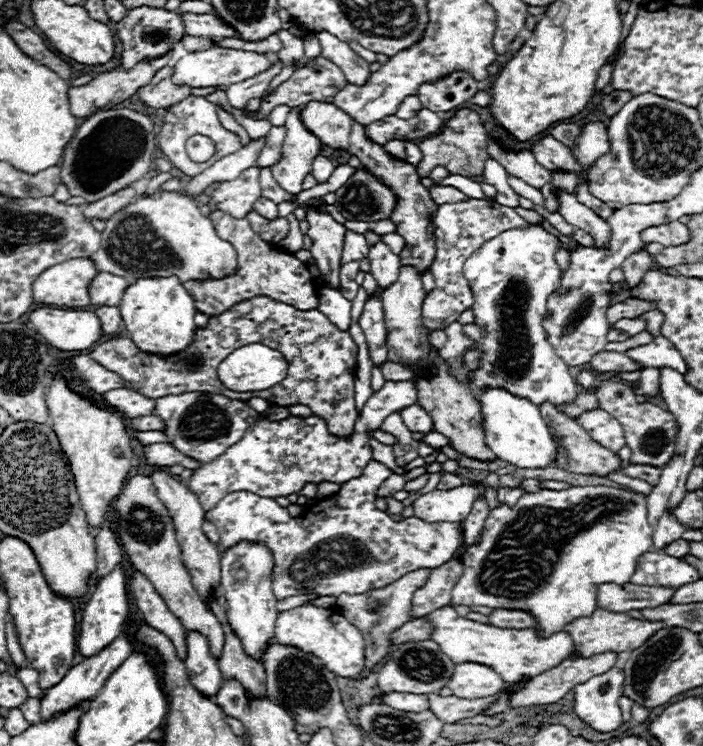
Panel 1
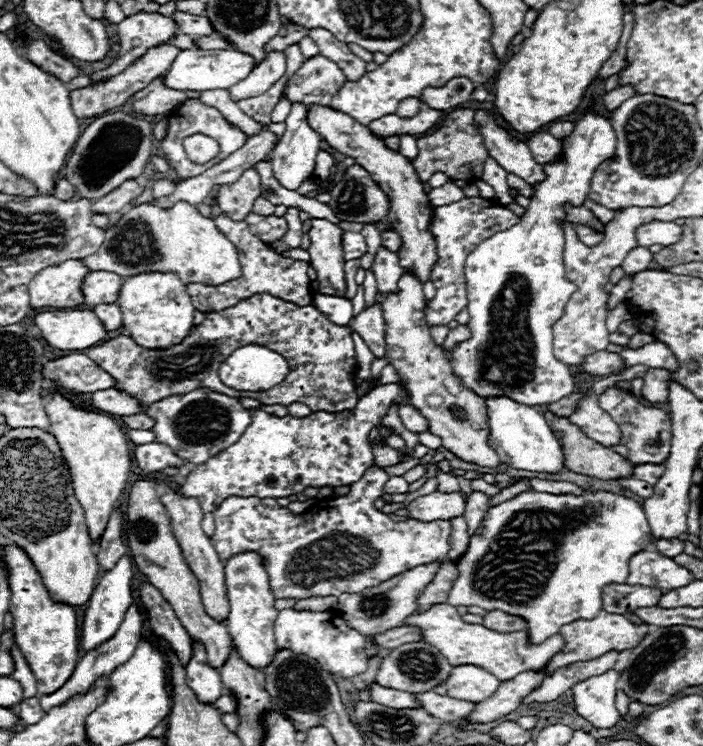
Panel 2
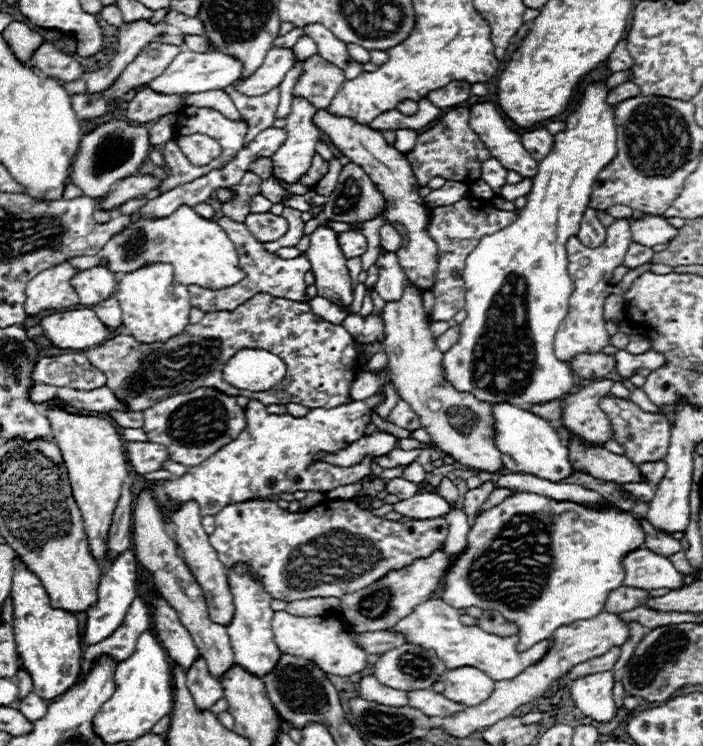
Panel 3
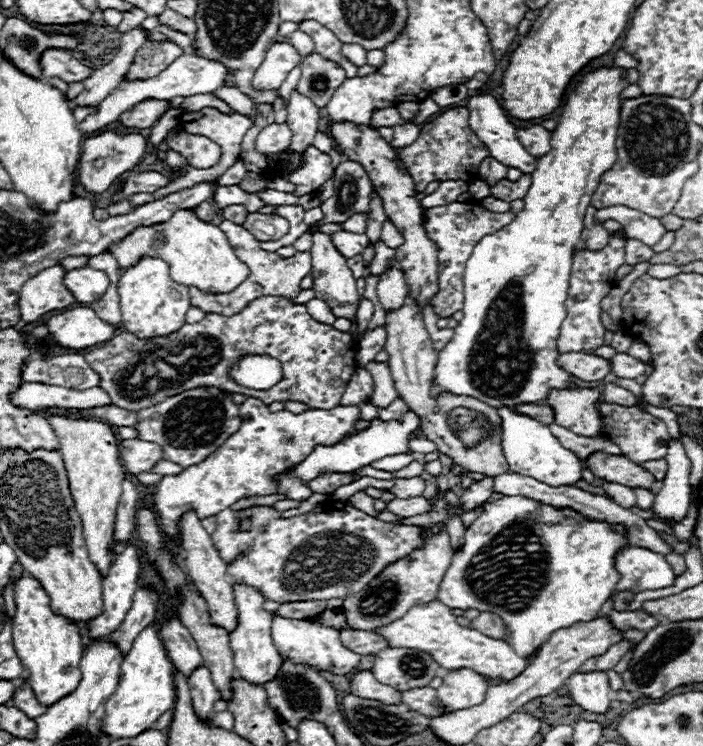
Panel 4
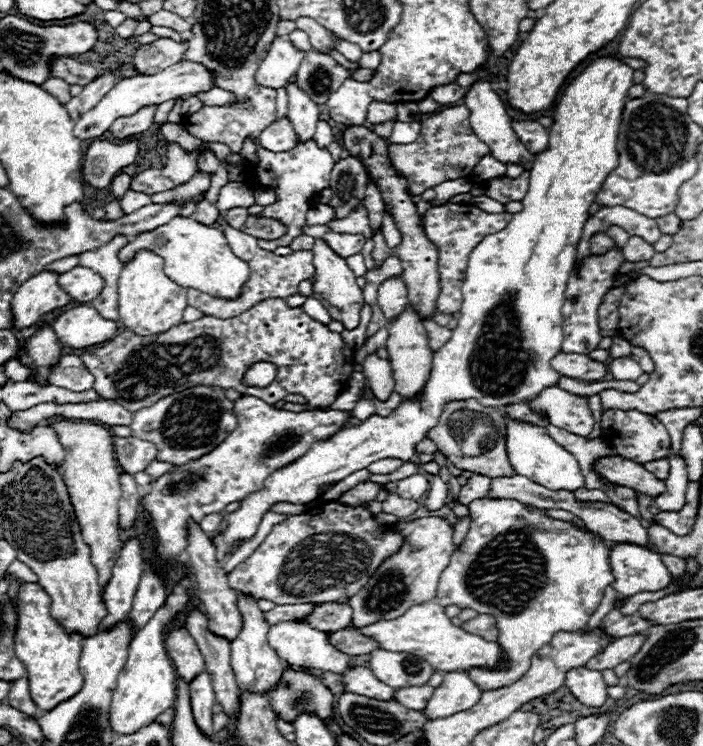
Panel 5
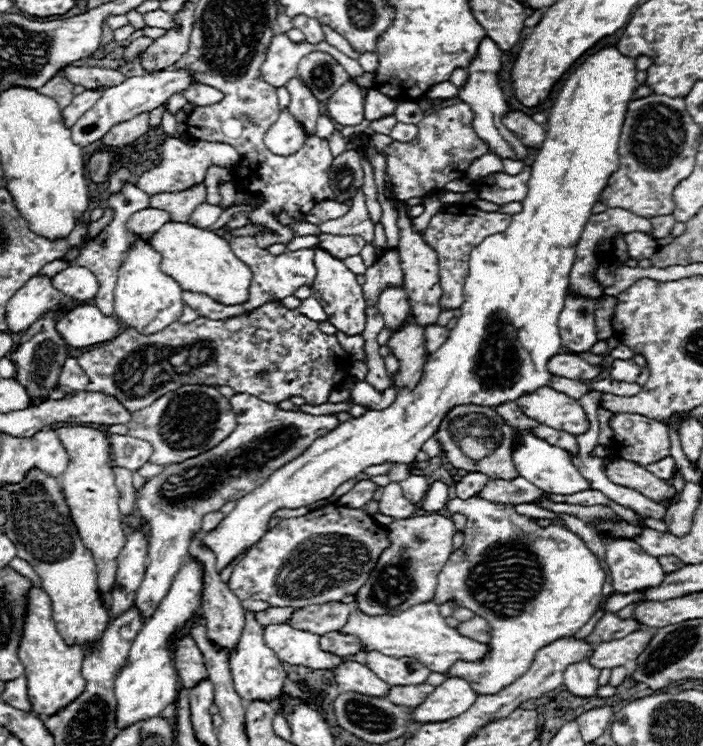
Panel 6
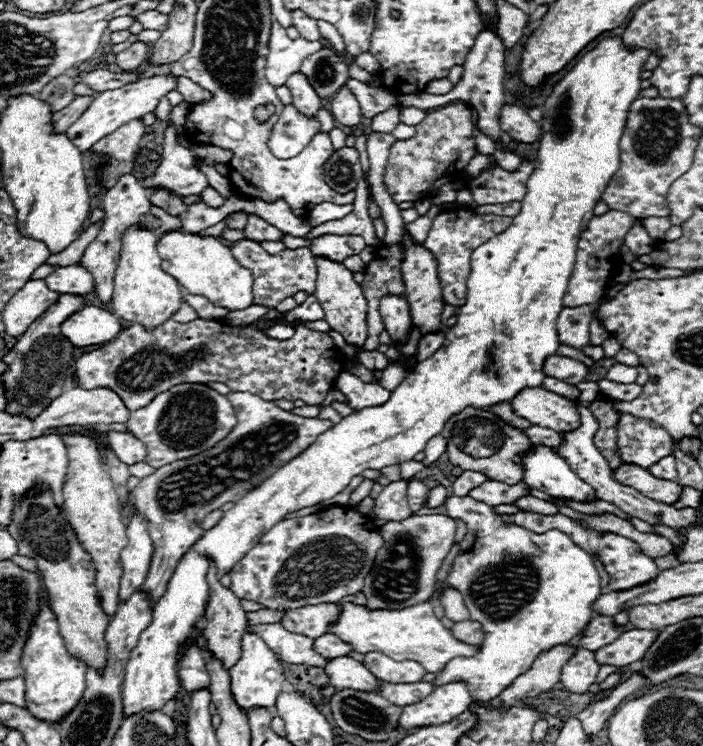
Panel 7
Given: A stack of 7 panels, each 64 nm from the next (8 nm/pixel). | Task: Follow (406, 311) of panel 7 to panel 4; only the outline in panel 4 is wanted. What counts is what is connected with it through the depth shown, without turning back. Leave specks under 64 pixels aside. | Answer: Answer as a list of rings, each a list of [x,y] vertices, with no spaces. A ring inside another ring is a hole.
[[[400,268],[386,270],[378,282],[378,300],[384,306],[384,310],[392,312],[400,308],[406,296],[408,296],[408,284],[404,280],[402,270]]]

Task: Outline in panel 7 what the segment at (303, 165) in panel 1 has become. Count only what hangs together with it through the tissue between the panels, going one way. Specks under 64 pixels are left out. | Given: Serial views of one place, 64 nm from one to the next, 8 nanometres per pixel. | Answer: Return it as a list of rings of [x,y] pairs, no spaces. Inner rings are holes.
[[[294,72],[288,80],[286,86],[292,92],[292,104],[304,114],[304,116],[314,116],[320,110],[320,96],[316,94],[316,90],[312,88],[312,84],[308,84],[308,78],[302,72]]]

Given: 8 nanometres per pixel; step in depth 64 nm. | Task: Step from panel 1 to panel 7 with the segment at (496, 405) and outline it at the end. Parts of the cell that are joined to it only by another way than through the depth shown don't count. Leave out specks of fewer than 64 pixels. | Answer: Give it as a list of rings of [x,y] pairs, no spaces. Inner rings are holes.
[[[534,446],[534,452],[524,456],[524,482],[554,498],[566,498],[574,502],[596,500],[596,492],[590,484],[582,482],[570,466],[548,446]]]

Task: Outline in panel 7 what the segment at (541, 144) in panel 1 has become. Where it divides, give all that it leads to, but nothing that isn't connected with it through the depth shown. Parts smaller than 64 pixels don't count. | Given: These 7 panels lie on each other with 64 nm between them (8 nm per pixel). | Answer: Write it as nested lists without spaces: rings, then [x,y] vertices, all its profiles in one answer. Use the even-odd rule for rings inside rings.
[[[504,104],[504,108],[498,114],[498,120],[500,120],[500,128],[504,128],[504,132],[508,132],[518,142],[532,144],[540,140],[542,132],[538,122],[534,122],[528,116],[528,112],[516,104]]]

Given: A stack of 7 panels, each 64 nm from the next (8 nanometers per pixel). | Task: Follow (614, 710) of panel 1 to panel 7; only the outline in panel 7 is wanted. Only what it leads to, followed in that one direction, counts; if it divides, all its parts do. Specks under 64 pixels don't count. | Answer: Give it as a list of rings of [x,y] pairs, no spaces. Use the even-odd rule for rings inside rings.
[[[578,648],[572,656],[572,660],[568,660],[568,664],[564,664],[562,672],[560,672],[560,682],[564,684],[564,688],[568,692],[574,694],[584,694],[588,692],[590,684],[596,682],[596,674],[600,670],[600,664],[594,658],[594,652]]]

